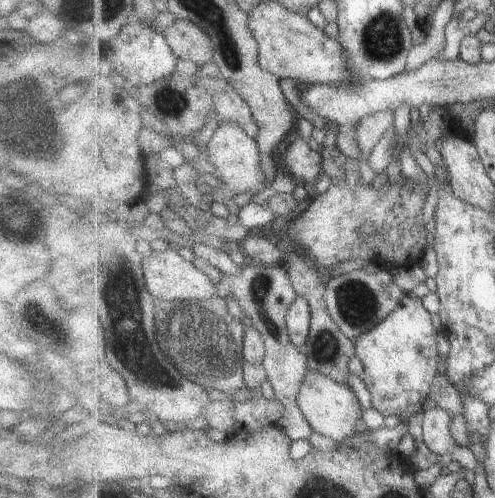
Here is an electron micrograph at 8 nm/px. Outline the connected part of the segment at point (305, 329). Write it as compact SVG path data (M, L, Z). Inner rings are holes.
M298 295L286 314L286 323L291 342L303 349L312 330L312 309L308 300Z

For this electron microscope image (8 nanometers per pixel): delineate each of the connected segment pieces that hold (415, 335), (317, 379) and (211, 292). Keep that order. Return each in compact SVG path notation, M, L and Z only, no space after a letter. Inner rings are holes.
M406 293L399 300L399 308L354 340L356 356L364 367L361 378L370 392L372 406L383 416L395 414L401 422L423 408L439 366L439 334L433 328L433 316L425 310L421 299Z
M310 370L305 374L297 402L305 418L311 423L311 428L325 436L330 444L338 444L347 436L351 437L359 426L359 420L364 418L364 410L351 387L325 376L322 372Z
M174 248L151 251L149 256L144 257L142 268L147 288L155 298L178 302L183 300L209 300L209 298L217 295L217 286L215 286L217 282L211 280L207 273L199 270L193 262L185 260Z

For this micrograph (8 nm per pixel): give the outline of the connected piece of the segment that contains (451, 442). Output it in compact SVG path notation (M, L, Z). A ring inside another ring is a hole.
M440 407L426 410L422 421L422 440L437 456L449 454L462 467L475 470L478 460L471 447L459 446L453 438L453 414Z

